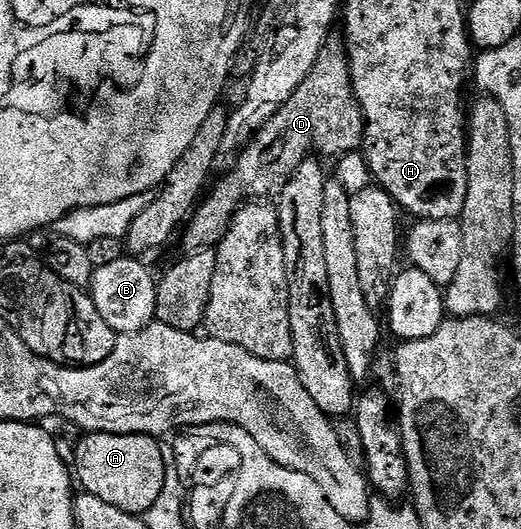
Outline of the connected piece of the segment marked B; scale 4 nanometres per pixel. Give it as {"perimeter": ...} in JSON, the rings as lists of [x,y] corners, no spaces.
{"perimeter":[[[125,255],[114,263],[97,268],[92,275],[90,296],[98,315],[117,335],[136,333],[153,324],[156,316],[157,278],[143,265],[143,260]]]}

